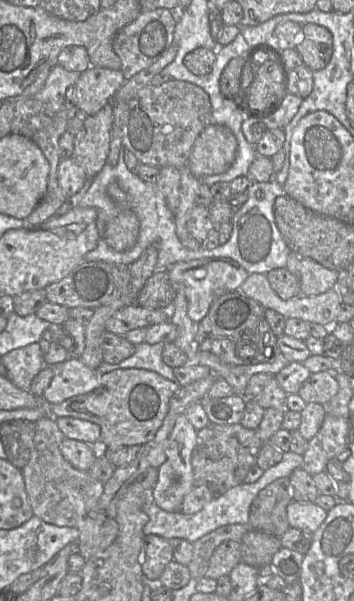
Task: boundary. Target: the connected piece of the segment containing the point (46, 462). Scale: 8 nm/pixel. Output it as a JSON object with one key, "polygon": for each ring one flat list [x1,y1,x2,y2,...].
{"polygon":[[44,415,36,422,36,433,32,443,32,452,29,461,21,469,28,500,33,514,43,521,56,526,77,528,79,537,77,551,87,560,98,552,109,547,118,534,118,524,115,519,109,518,99,509,99,499,103,493,104,483,95,479,89,471,74,468,61,453,61,443,65,438,60,431,56,420,51,415]]}

